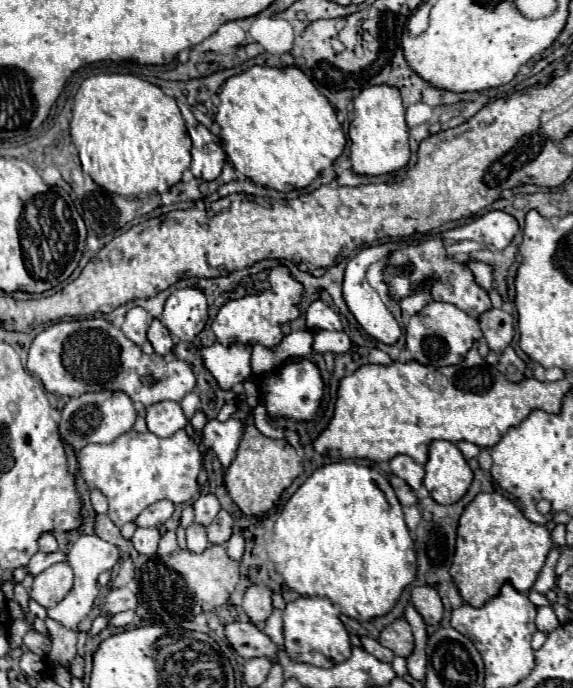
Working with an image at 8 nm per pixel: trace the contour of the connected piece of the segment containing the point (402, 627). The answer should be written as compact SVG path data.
M404 617L396 619L392 625L384 627L378 639L384 647L392 649L400 657L408 657L414 649L414 639L412 639L412 629Z

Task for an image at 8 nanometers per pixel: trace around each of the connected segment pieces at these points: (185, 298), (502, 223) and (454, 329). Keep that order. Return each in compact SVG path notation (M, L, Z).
M178 289L164 305L162 323L180 341L192 341L208 321L208 301L198 289Z
M488 211L486 215L470 221L468 225L460 225L450 231L444 231L438 237L442 237L444 241L474 239L480 243L490 243L496 249L504 249L508 247L516 231L518 231L518 223L512 215L504 211Z
M432 301L420 313L410 317L410 323L406 327L406 349L410 351L412 359L422 365L446 367L458 365L480 337L482 331L478 327L478 319L470 317L456 305Z

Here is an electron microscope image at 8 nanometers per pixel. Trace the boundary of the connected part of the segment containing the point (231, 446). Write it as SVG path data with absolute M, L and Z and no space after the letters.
M218 419L208 421L204 427L204 445L218 455L224 467L228 467L236 457L242 431L244 431L244 423L240 419L228 419L224 423Z

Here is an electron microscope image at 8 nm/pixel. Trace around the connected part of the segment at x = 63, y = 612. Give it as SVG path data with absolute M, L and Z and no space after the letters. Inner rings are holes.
M80 535L80 539L74 543L74 547L70 549L70 555L68 555L68 563L70 563L70 567L74 571L74 587L70 589L70 593L56 607L48 609L48 617L62 623L68 629L76 629L78 623L90 613L96 597L100 595L100 587L96 583L98 575L102 571L110 571L116 565L118 557L120 557L120 549L116 549L114 545L104 543L102 539L96 539L94 535L92 537Z

